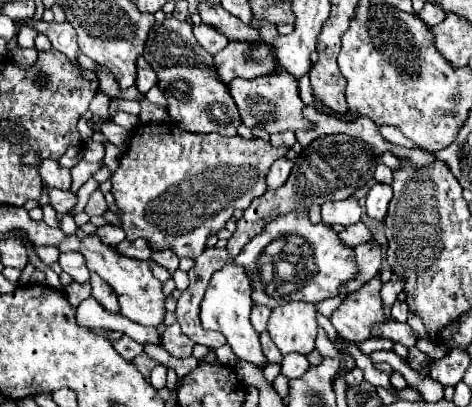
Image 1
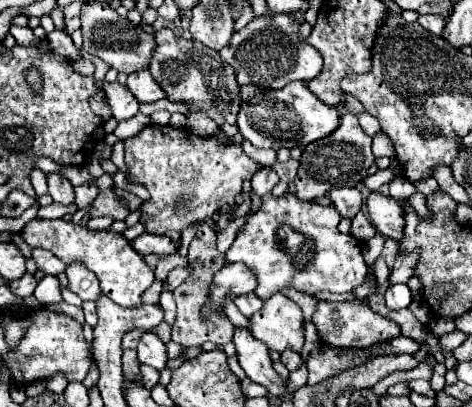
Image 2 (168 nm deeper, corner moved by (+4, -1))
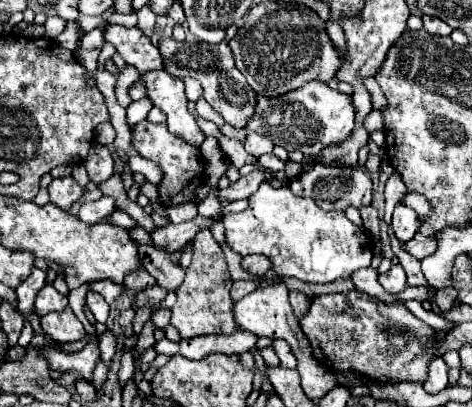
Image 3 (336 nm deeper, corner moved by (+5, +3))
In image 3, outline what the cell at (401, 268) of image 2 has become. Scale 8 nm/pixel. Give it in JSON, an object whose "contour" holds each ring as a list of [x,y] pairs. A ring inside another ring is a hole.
{"contour":[[[421,224],[419,232],[417,232],[411,240],[403,242],[401,248],[403,248],[407,254],[411,254],[413,258],[417,258],[417,260],[433,254],[435,248],[437,248],[437,246],[435,246],[435,230],[433,230],[433,226],[431,226],[431,224]]]}

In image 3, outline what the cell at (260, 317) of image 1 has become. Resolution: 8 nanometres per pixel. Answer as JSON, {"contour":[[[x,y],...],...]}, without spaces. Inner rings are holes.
{"contour":[[[237,280],[237,282],[233,282],[233,288],[231,288],[231,298],[233,298],[233,302],[237,302],[239,298],[243,298],[243,296],[251,294],[253,290],[255,290],[255,284],[253,284],[253,282]]]}

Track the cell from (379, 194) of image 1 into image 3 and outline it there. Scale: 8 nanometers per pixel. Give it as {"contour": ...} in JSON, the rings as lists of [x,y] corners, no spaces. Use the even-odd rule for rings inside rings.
{"contour":[[[395,206],[395,212],[393,212],[393,222],[391,222],[393,230],[395,230],[395,236],[401,240],[401,242],[407,242],[413,238],[413,234],[419,230],[419,218],[417,214],[407,208],[407,206]]]}

